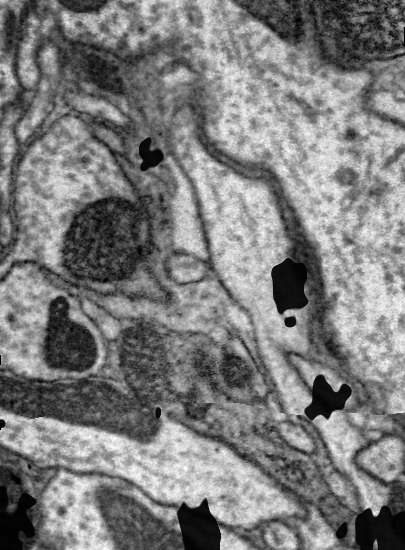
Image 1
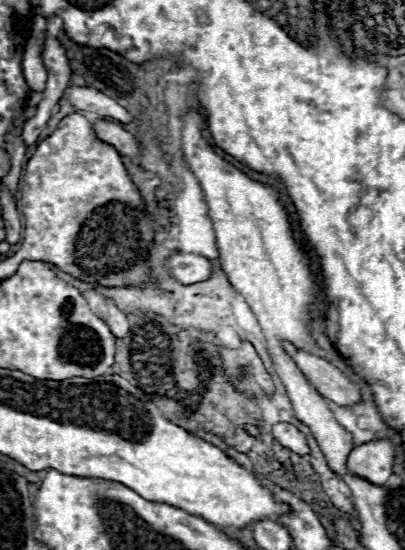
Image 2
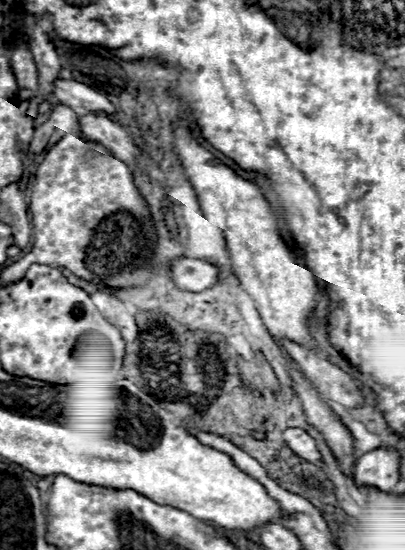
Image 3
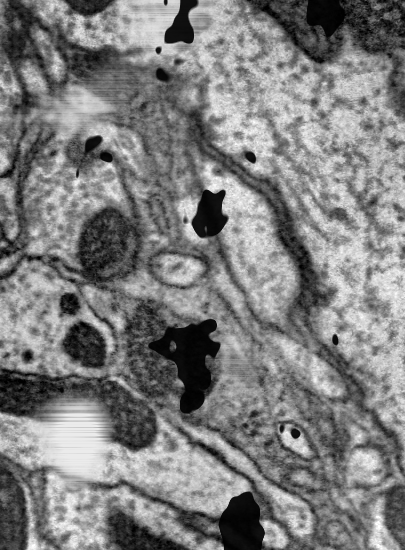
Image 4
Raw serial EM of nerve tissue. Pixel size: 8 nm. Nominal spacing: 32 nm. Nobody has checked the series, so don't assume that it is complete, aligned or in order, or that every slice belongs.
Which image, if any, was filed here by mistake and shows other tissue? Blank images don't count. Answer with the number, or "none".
none

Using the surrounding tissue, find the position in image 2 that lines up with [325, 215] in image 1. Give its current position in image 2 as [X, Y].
[333, 214]

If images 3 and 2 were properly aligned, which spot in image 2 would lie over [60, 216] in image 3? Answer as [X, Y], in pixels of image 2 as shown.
[51, 211]

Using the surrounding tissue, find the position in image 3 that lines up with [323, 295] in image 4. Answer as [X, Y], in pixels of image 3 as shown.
[332, 300]

